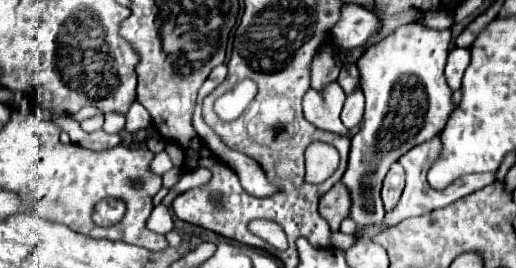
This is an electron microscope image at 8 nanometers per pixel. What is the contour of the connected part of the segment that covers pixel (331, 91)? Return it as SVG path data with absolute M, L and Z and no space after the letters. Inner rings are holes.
M337 81L325 85L321 91L309 89L303 97L305 119L323 131L349 135L347 127L339 119L343 101L345 101L345 91Z

